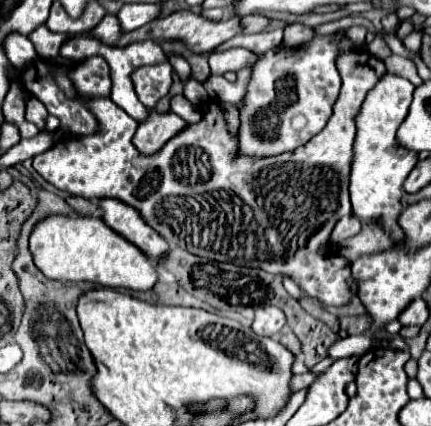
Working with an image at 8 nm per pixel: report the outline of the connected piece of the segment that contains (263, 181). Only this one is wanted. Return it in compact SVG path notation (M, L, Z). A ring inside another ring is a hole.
M350 51L350 53L340 53L338 57L338 71L340 71L340 77L342 77L342 91L340 91L340 101L336 101L340 105L340 111L334 111L332 117L328 119L326 127L314 135L310 139L310 143L306 147L300 147L292 153L284 153L284 155L278 155L278 157L264 157L264 159L258 159L258 161L246 161L246 157L242 155L234 155L238 151L238 139L232 139L228 129L226 129L226 121L224 121L224 111L218 103L204 103L202 105L202 113L204 113L204 119L200 123L194 123L190 125L186 131L178 133L176 137L172 137L158 153L154 155L142 155L136 151L136 147L132 145L132 135L134 135L134 129L138 127L138 123L134 119L130 119L130 115L126 115L118 105L112 103L112 99L86 99L86 105L94 111L94 115L98 117L100 121L100 131L90 135L90 137L78 137L78 139L72 139L68 143L62 143L58 141L56 145L52 145L48 151L40 153L34 157L34 169L52 185L56 185L58 189L62 191L68 191L72 195L80 195L80 197L86 197L86 199L118 199L130 207L134 207L140 217L156 231L160 233L170 245L176 245L176 247L182 247L194 255L200 255L200 257L206 257L206 259L212 259L212 261L226 261L226 263L234 263L234 265L252 265L252 267L260 267L262 271L268 271L268 273L282 273L282 275L288 275L292 277L302 291L306 291L312 299L318 299L320 303L324 305L344 305L348 303L348 299L352 295L356 295L356 289L358 289L358 283L352 279L350 275L350 265L348 261L342 261L342 257L338 257L338 253L330 253L330 255L322 255L322 245L326 245L330 241L330 233L334 229L334 225L338 223L340 217L344 217L346 213L352 213L352 203L350 203L350 191L348 191L348 185L350 185L350 167L352 167L352 157L354 157L354 137L356 137L356 115L362 107L362 101L366 97L366 93L382 79L382 75L386 73L386 67L380 59L372 57L372 65L370 65L370 55L364 53L364 51ZM214 193L228 193L228 195L234 195L238 199L214 199L212 195ZM210 195L208 199L174 199L174 197L204 197Z

